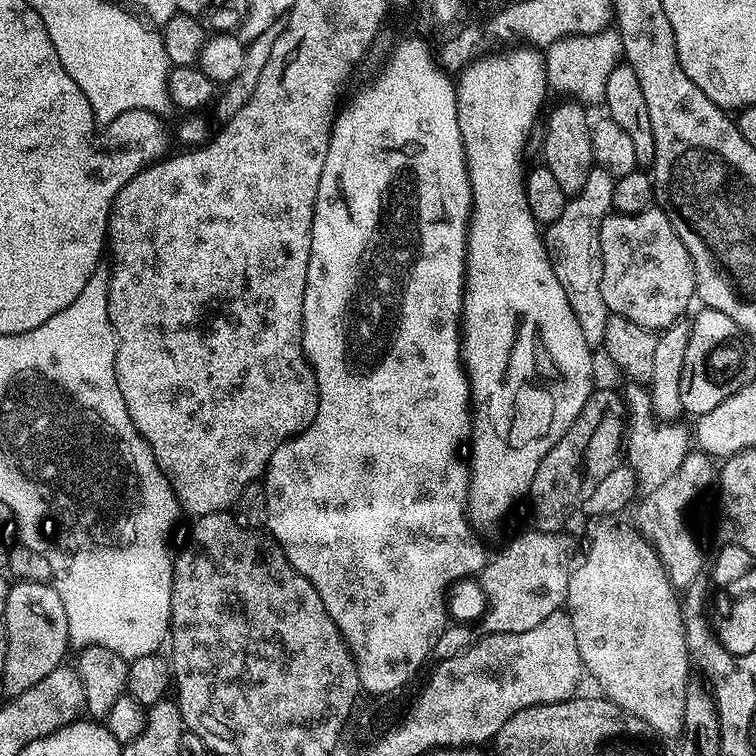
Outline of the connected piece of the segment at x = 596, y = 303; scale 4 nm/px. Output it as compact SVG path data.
M593 167L590 178L586 178L586 186L582 186L578 195L569 199L558 222L547 225L542 232L550 266L554 274L558 274L558 282L562 282L562 290L566 290L566 302L570 302L574 318L578 318L578 326L586 338L586 346L593 350L604 347L606 322L610 315L606 302L602 302L600 227L613 211L613 183L614 177L605 168Z

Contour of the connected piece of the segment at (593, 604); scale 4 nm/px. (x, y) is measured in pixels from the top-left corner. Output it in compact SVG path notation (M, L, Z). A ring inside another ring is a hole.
M600 522L592 532L592 541L588 544L588 553L584 556L584 561L577 563L572 570L572 577L569 582L569 594L566 603L566 611L569 618L574 622L574 638L578 638L578 654L580 661L584 663L584 671L590 677L600 683L599 691L603 693L612 703L617 704L623 712L629 712L632 716L642 718L648 727L652 729L657 737L664 736L679 737L684 731L683 711L686 707L686 690L690 681L688 674L688 658L690 651L687 644L687 636L684 633L684 618L681 612L681 597L677 589L673 588L668 581L668 572L664 569L664 563L660 561L660 555L656 549L648 542L643 531L631 528L628 524L608 524L612 522Z

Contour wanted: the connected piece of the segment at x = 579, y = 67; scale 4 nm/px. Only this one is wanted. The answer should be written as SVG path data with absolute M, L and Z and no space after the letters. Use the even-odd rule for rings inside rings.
M607 28L592 35L573 34L554 42L545 51L547 82L556 95L568 96L570 100L599 105L605 96L607 79L623 61L621 36L617 29Z

